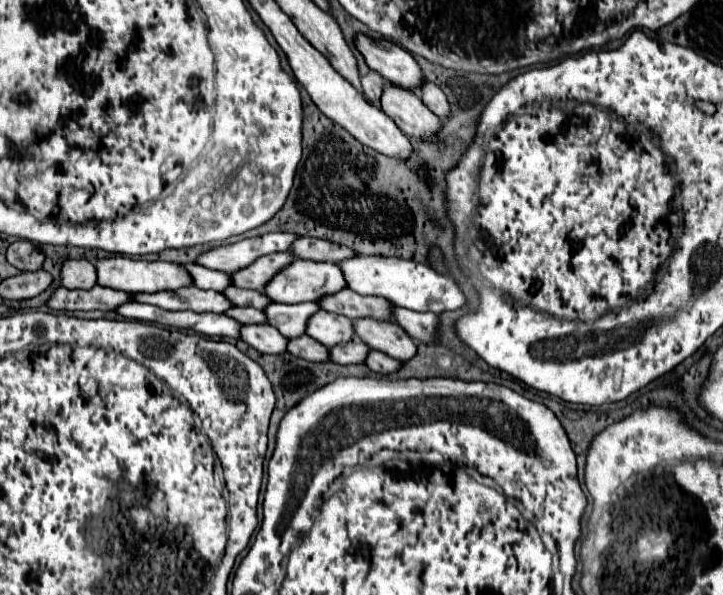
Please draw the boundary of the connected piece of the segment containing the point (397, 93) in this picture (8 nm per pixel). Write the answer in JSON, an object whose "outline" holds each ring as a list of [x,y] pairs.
{"outline":[[[391,82],[385,84],[385,94],[381,96],[381,110],[407,134],[407,136],[413,136],[417,140],[429,140],[439,128],[441,128],[441,120],[421,102],[421,98],[411,92],[411,90],[405,90],[401,86],[393,86]]]}

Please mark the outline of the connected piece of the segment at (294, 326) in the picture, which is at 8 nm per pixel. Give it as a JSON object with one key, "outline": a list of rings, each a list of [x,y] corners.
{"outline":[[[271,302],[263,312],[271,326],[275,326],[285,338],[295,338],[305,334],[307,318],[317,312],[319,306],[315,302],[299,302],[299,304],[279,304]]]}

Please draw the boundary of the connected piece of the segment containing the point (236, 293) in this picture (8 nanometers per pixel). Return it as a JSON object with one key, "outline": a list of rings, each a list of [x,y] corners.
{"outline":[[[229,286],[229,290],[225,290],[221,294],[225,294],[225,298],[229,298],[229,302],[233,302],[233,306],[251,306],[251,308],[263,310],[269,304],[269,298],[263,296],[259,290],[243,290],[243,288]]]}

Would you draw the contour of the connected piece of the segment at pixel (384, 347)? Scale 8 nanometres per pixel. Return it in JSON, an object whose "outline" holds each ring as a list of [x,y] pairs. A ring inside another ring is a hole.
{"outline":[[[359,318],[353,320],[355,336],[365,342],[373,350],[381,350],[399,362],[405,362],[415,356],[417,348],[411,338],[405,334],[401,326],[391,320],[373,320],[373,318]]]}

